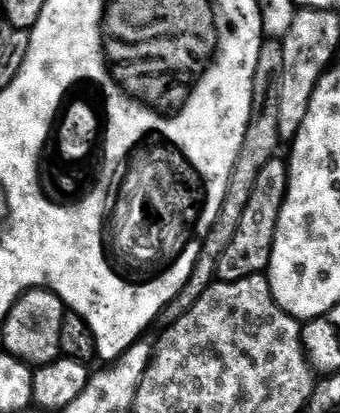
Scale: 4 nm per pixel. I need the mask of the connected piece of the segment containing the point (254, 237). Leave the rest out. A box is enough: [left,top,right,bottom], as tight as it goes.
[214,157,288,283]

